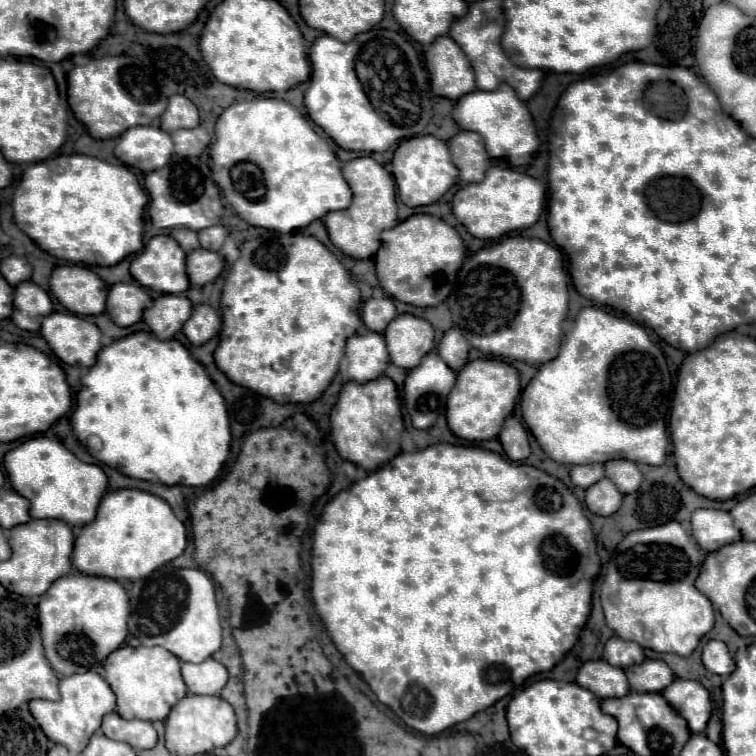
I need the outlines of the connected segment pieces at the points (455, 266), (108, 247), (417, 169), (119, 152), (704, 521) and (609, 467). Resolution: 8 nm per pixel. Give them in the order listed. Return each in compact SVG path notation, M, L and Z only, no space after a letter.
M411 215L393 229L387 229L381 233L381 247L375 253L375 271L381 287L385 293L397 301L415 305L415 307L435 307L447 299L447 295L453 291L457 273L461 269L461 263L465 259L465 245L455 227L447 225L439 217L433 215Z
M57 155L33 163L23 171L21 183L13 195L13 219L27 237L57 259L83 263L87 267L117 265L143 247L143 211L147 201L147 193L125 165L113 165L87 155Z
M433 135L411 137L401 141L393 155L391 165L393 165L393 177L399 189L399 197L407 207L431 205L439 201L457 183L457 167L449 157L449 147L445 141Z
M133 127L127 129L115 147L115 157L127 167L135 167L143 173L161 169L173 155L171 135L159 127Z
M697 509L691 517L693 537L705 551L717 551L727 543L739 541L741 533L733 523L729 511L719 509Z
M607 461L605 463L605 475L621 489L621 493L633 493L641 485L641 471L633 461Z

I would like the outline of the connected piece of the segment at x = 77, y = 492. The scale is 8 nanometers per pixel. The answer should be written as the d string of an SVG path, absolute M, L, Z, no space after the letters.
M33 437L11 449L5 459L9 481L21 497L29 499L29 515L35 519L61 519L69 525L87 525L107 489L107 475L101 467L79 461L61 441Z

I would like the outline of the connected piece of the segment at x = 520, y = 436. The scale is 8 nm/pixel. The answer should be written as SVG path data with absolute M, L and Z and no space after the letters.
M515 417L505 419L499 441L511 461L525 461L529 457L529 435Z

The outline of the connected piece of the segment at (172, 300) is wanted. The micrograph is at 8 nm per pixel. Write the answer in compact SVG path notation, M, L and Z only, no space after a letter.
M161 295L143 313L143 321L151 327L157 339L173 339L173 335L191 317L193 305L183 295Z

